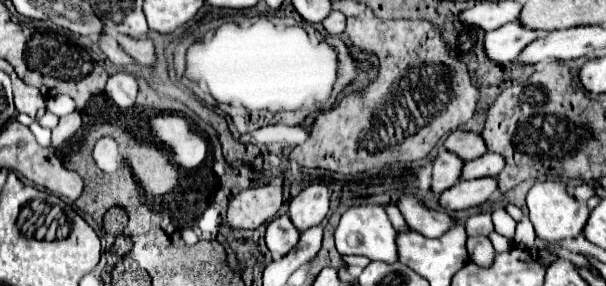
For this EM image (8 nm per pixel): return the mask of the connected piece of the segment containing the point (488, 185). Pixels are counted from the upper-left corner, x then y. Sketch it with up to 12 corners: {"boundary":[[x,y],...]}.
{"boundary":[[494,177],[460,181],[440,193],[446,211],[484,203],[496,191]]}

